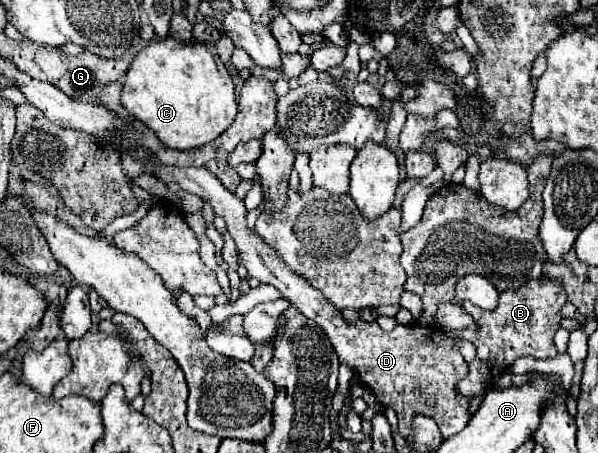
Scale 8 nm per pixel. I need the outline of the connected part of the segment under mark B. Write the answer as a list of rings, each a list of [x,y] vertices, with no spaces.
[[[539,278],[531,280],[521,288],[503,290],[499,296],[499,306],[495,310],[483,310],[469,302],[463,302],[463,310],[477,324],[477,340],[473,342],[477,348],[477,356],[469,362],[469,374],[457,384],[459,396],[483,396],[489,388],[493,388],[495,380],[507,372],[513,362],[521,356],[533,358],[551,358],[557,354],[553,344],[553,334],[561,322],[561,306],[567,302],[567,294],[561,282]]]

